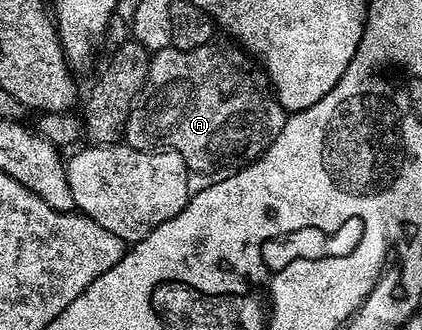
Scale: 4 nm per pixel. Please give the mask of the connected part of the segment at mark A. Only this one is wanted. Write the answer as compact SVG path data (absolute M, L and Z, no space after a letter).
M215 40L204 44L200 48L192 48L191 50L177 50L175 46L171 45L162 51L156 51L152 54L148 76L144 80L142 91L138 93L138 98L135 100L134 106L131 108L130 115L128 116L128 124L126 125L126 133L124 135L125 145L137 150L157 150L159 148L174 150L184 160L187 170L193 172L195 175L214 174L210 176L218 176L223 172L233 172L247 166L249 162L256 161L270 147L272 140L276 140L276 136L280 136L280 128L284 128L288 117L287 111L282 109L282 105L275 98L274 91L261 65L251 55L247 54L245 50L231 44L229 41L226 42Z

